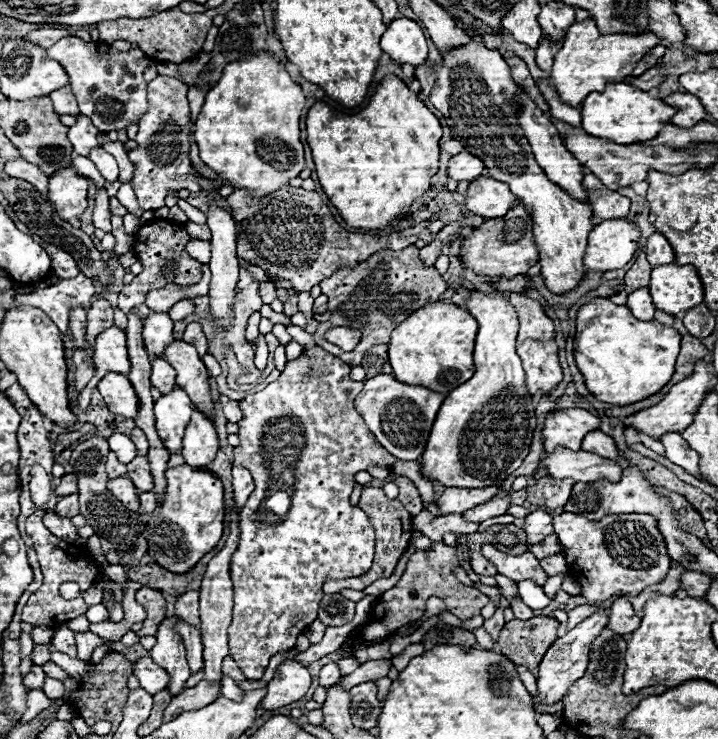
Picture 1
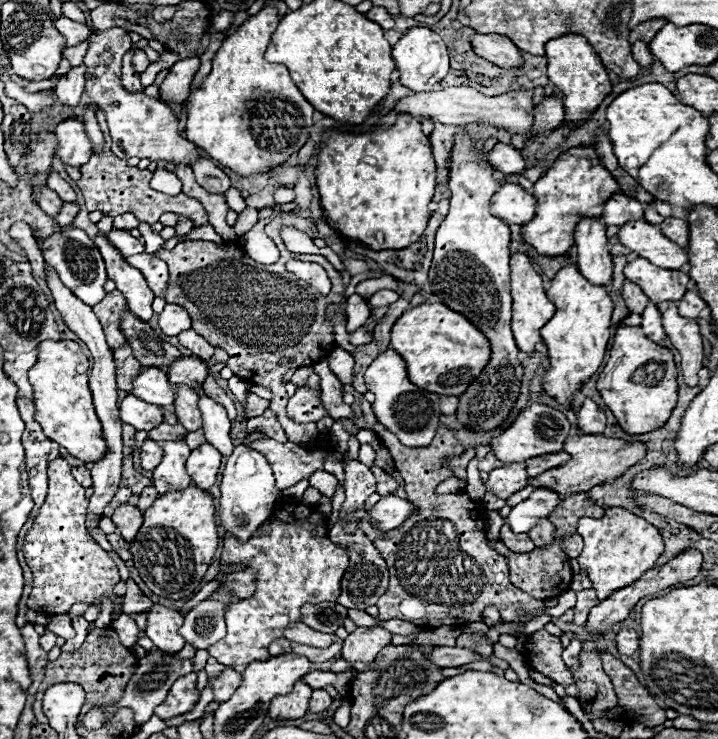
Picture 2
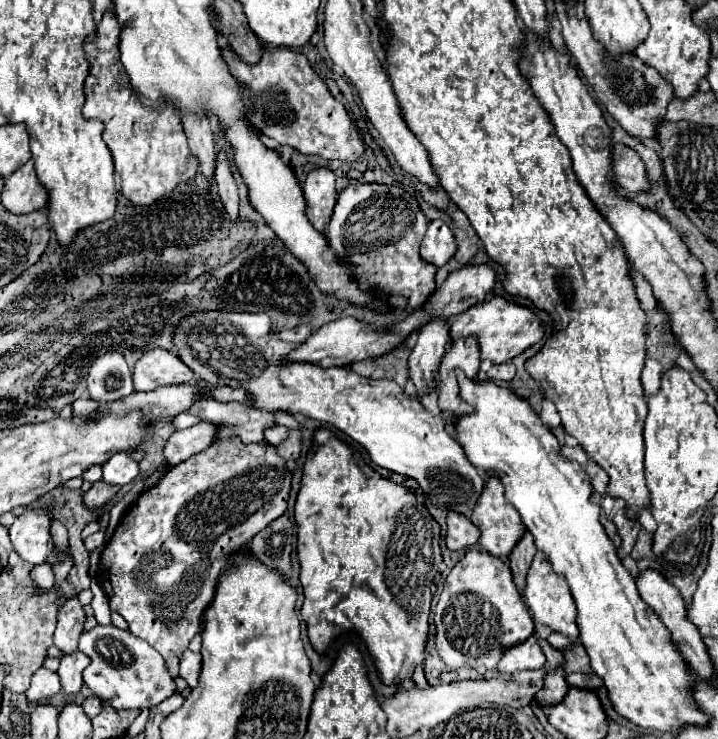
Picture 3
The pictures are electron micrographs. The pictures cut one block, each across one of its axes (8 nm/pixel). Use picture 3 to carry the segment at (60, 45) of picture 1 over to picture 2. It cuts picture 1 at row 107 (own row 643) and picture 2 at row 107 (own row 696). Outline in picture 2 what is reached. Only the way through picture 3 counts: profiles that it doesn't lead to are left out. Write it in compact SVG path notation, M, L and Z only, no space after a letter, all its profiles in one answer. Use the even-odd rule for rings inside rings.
M114 26L110 30L100 30L90 36L90 46L84 56L86 64L86 94L92 98L92 104L106 112L108 130L112 138L112 152L128 160L132 156L150 158L152 162L176 162L192 166L194 160L202 158L198 146L188 142L178 134L178 120L170 112L170 108L156 98L146 96L144 92L130 94L122 88L120 70L122 56L132 48L132 40L126 30Z

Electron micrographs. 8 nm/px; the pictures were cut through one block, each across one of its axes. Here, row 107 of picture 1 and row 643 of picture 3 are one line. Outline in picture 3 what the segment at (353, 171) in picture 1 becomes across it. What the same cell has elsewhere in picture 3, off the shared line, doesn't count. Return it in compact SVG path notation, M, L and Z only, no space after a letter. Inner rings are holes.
M318 428L314 430L314 438L312 438L312 446L310 446L310 454L304 462L304 470L302 470L302 480L300 480L300 490L296 496L296 506L294 506L294 520L298 524L298 542L296 542L296 552L298 552L298 560L300 560L300 582L302 582L302 590L304 590L304 604L302 604L302 620L308 626L308 636L310 642L314 644L314 648L322 654L328 644L340 636L342 632L350 632L356 630L360 634L360 638L366 642L370 656L374 658L374 666L382 678L384 684L400 684L404 678L410 678L414 672L414 666L424 662L426 656L426 638L428 638L428 616L430 616L430 586L434 576L438 574L438 566L442 562L440 556L440 526L438 522L434 522L434 518L430 516L426 506L420 506L416 500L416 494L412 494L408 488L390 482L388 478L382 478L376 470L372 470L362 458L354 456L354 452L342 444L338 438L334 438L330 434L330 430L326 428Z

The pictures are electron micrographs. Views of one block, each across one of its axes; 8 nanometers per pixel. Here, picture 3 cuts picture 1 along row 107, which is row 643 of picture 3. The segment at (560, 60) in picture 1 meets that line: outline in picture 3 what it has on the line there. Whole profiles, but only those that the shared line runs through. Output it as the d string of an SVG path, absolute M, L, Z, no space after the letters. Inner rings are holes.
M536 552L534 562L528 570L528 578L526 578L526 604L534 616L534 622L544 624L548 628L552 628L554 632L564 634L566 638L570 638L572 644L576 644L578 640L578 626L576 626L576 606L572 600L572 594L566 586L566 580L558 574L552 572L550 562L546 560L546 556L542 552Z

